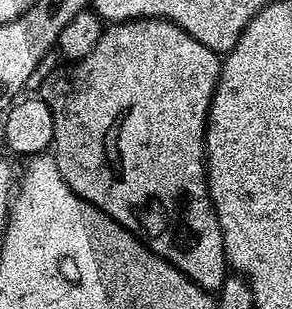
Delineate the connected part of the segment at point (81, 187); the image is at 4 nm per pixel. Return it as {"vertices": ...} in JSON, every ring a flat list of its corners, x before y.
{"vertices":[[132,18,130,22,106,25,95,48,91,48,87,56,76,59,70,65,73,66,70,70,59,71,50,82,43,83,39,90,40,97,45,99,53,113,55,132,51,153,57,161,59,176,67,180,67,188,71,188,71,192,75,192,83,200,95,204,95,208,102,210,113,222,132,230,151,252,179,268,179,272,183,272,183,276,190,278,199,288,210,292,219,291,227,277,223,236,217,213,213,210,213,199,209,197,209,184,205,172,205,122,209,118,209,105,221,75,221,64,222,59,218,51,199,44,195,36,183,32,183,28,179,28,176,22,168,22,166,18]]}

